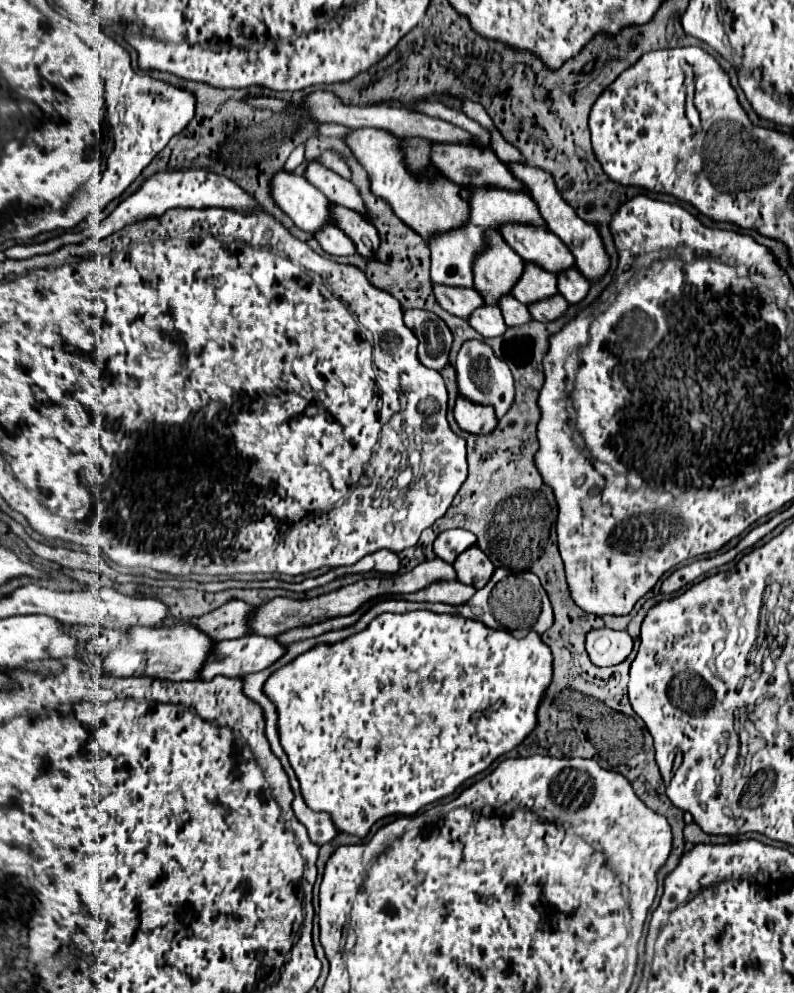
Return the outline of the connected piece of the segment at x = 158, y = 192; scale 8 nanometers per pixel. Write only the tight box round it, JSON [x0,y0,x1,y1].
[6,170,260,258]

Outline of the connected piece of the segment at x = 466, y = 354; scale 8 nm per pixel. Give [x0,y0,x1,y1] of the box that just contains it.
[456,340,514,418]

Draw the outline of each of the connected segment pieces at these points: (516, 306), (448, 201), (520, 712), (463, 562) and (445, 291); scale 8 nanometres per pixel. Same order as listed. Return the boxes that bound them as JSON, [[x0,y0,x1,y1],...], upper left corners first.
[[498,294,532,326],[344,128,468,240],[264,610,552,838],[452,546,494,588],[432,284,484,318]]

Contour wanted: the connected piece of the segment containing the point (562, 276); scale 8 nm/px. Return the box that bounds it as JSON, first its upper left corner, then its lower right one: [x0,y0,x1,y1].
[556,266,590,304]

